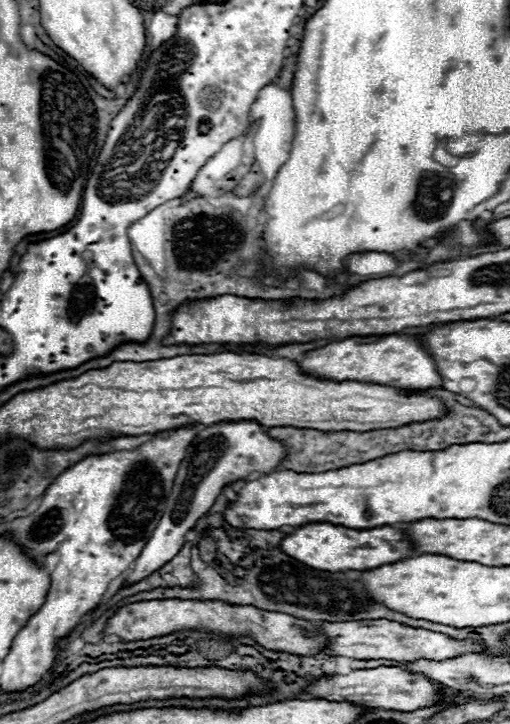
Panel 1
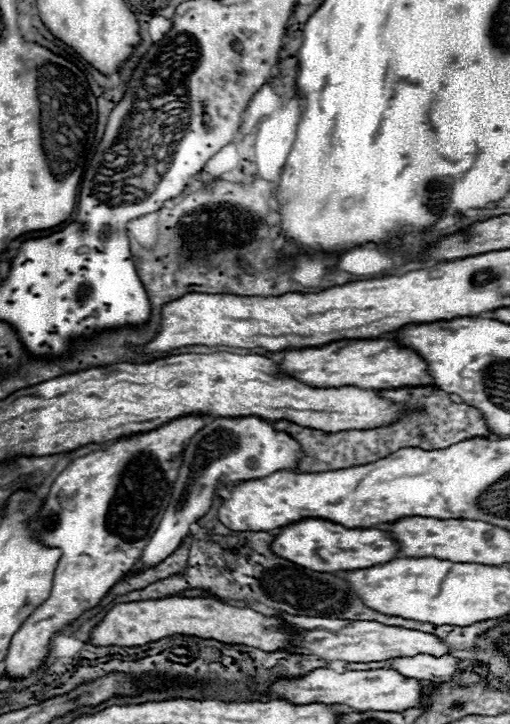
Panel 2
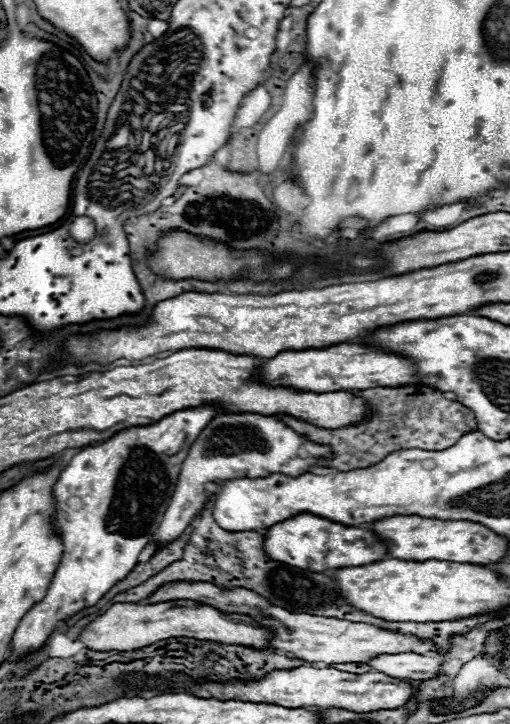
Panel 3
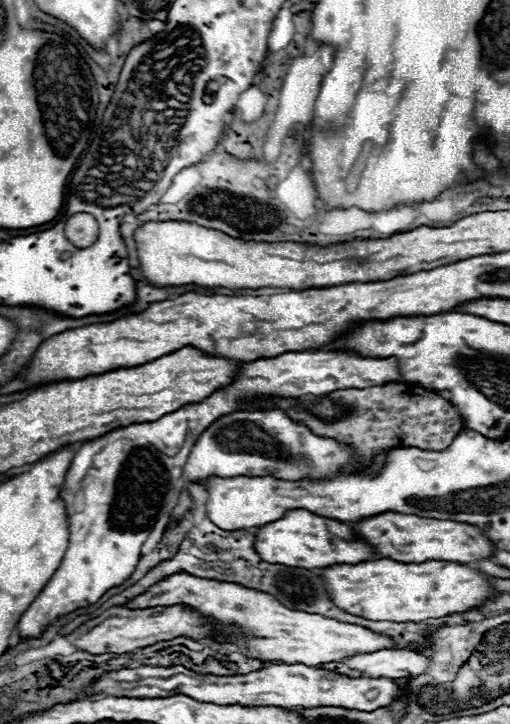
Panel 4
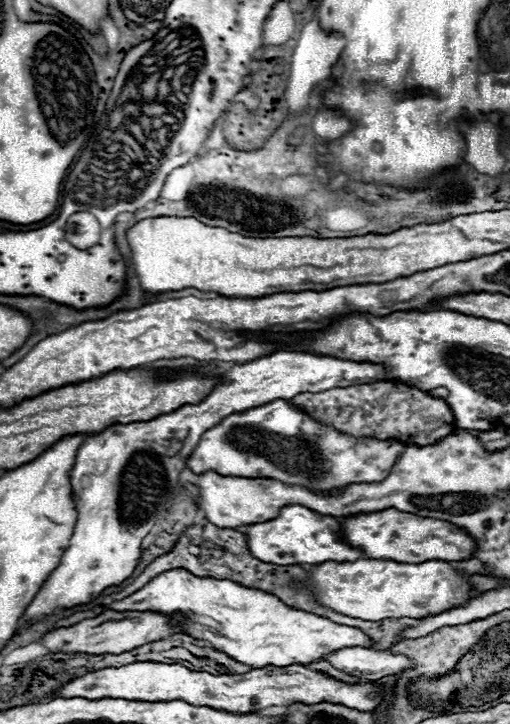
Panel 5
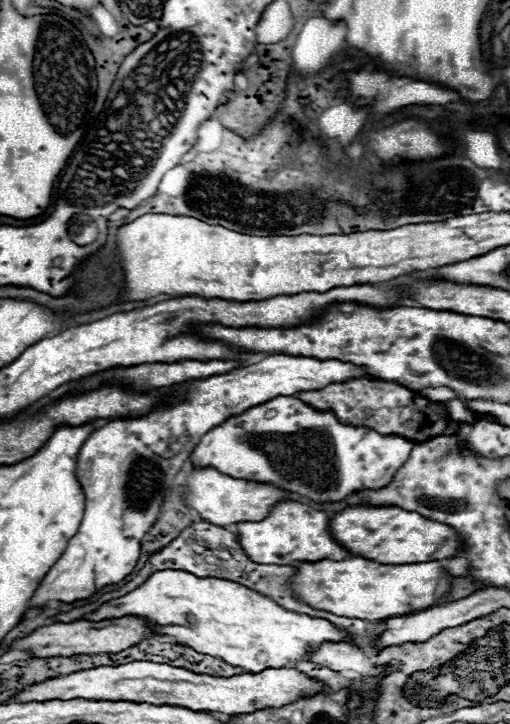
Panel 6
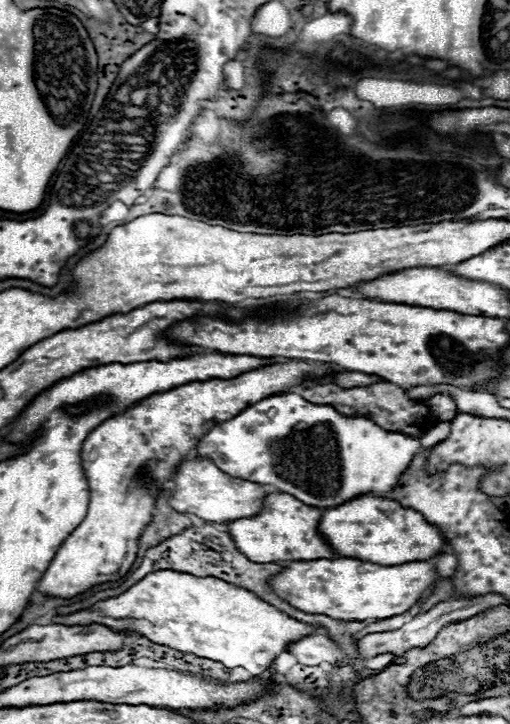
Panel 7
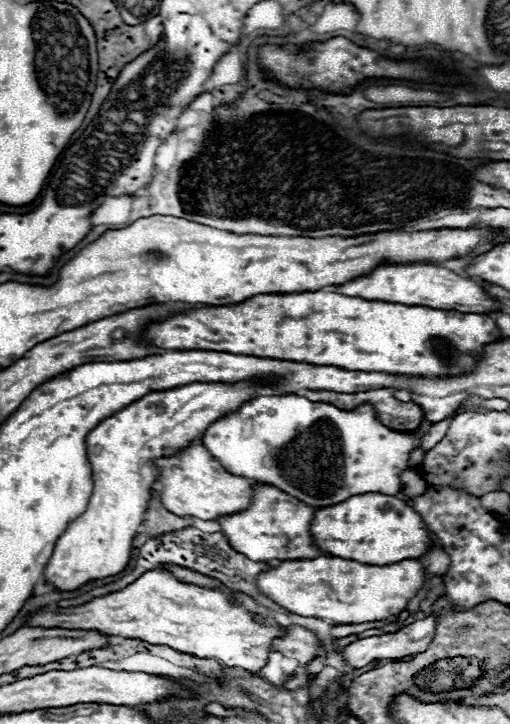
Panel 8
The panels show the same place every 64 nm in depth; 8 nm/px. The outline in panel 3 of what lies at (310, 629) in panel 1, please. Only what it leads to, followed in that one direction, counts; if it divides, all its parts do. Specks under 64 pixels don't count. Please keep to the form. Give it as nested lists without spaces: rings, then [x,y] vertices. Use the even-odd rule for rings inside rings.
[[[188,600],[176,602],[160,602],[160,604],[114,604],[108,612],[98,616],[94,622],[86,624],[80,642],[96,652],[104,650],[136,650],[140,646],[150,646],[152,642],[160,642],[164,638],[188,636],[196,640],[214,640],[228,644],[242,644],[262,648],[270,634],[264,634],[252,618],[244,618],[240,614],[220,614],[210,606],[200,606]]]

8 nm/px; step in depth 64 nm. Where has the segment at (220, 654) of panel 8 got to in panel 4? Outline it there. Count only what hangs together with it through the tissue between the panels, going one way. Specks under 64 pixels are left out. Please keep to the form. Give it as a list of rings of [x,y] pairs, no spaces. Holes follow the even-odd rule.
[[[176,572],[172,576],[162,578],[160,582],[152,584],[146,592],[138,594],[136,598],[132,598],[122,606],[144,608],[144,606],[176,606],[176,604],[182,604],[190,610],[198,610],[204,616],[212,616],[222,626],[226,624],[238,626],[240,628],[238,636],[230,636],[228,640],[216,636],[216,640],[226,642],[234,646],[238,652],[262,662],[318,666],[324,662],[338,662],[340,658],[346,658],[348,654],[356,654],[356,652],[362,654],[372,650],[396,648],[390,638],[382,634],[374,634],[364,626],[338,622],[302,610],[290,610],[266,592],[244,588],[232,582],[196,578],[186,572]]]

